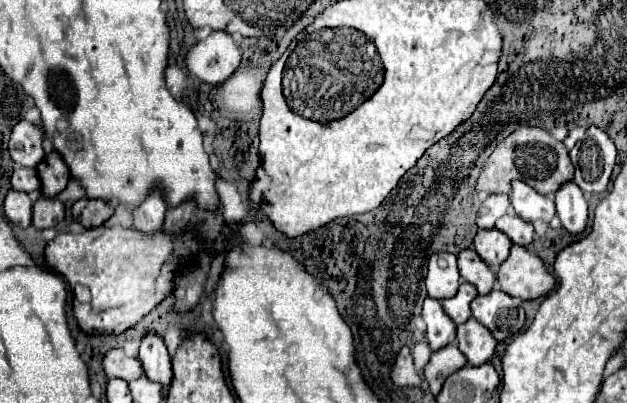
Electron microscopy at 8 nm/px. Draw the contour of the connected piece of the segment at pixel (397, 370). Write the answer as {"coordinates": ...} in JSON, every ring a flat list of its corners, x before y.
{"coordinates":[[403,347,399,351,399,355,395,359,395,365,393,365,393,371,391,371,391,379,399,387,417,387,417,385,423,383,421,373,415,369,409,347]]}

